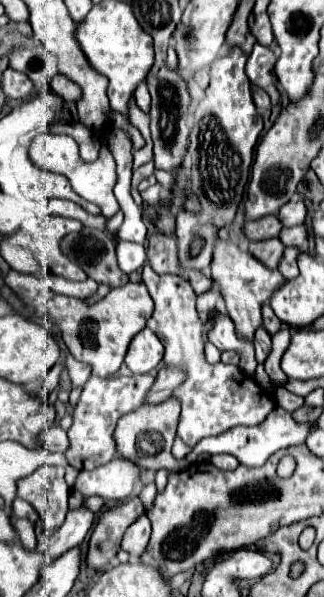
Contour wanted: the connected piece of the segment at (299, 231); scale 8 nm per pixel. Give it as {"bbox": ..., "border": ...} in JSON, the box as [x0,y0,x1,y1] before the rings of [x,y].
{"bbox":[278,226,306,248],"border":[[[294,226],[294,228],[282,228],[282,232],[278,234],[278,238],[282,240],[284,246],[292,246],[292,248],[300,248],[306,240],[306,226]]]}

